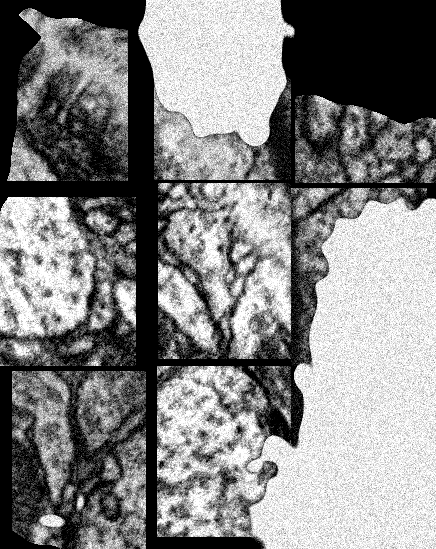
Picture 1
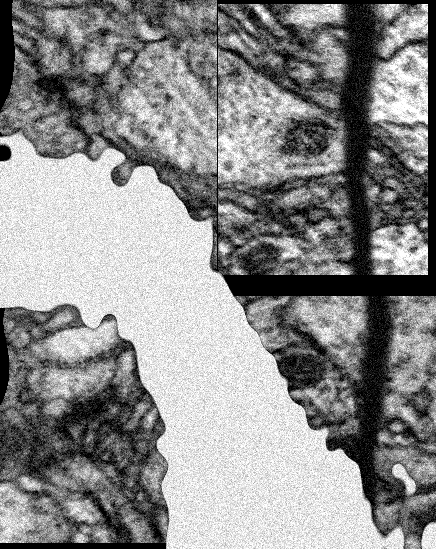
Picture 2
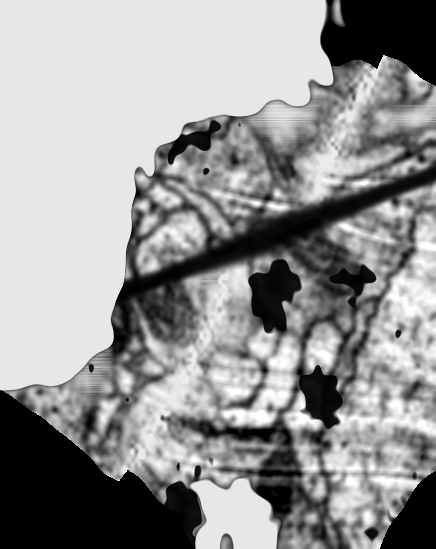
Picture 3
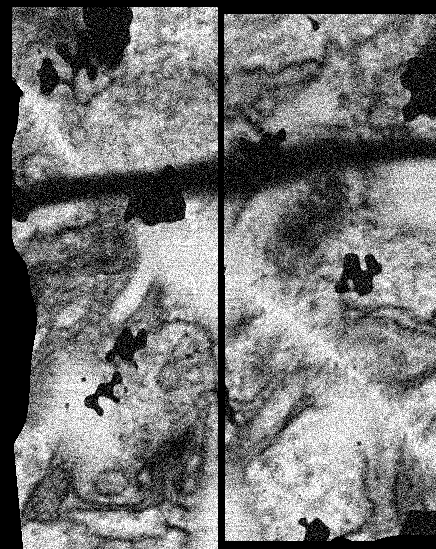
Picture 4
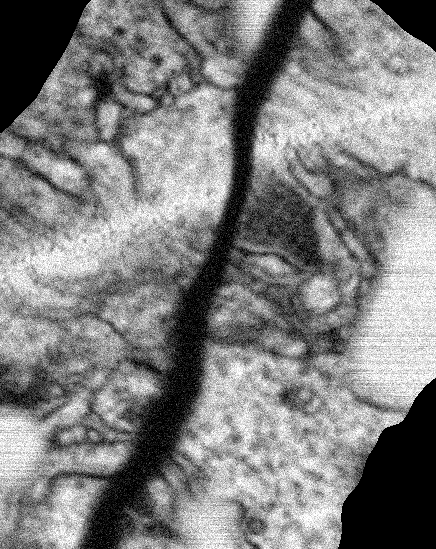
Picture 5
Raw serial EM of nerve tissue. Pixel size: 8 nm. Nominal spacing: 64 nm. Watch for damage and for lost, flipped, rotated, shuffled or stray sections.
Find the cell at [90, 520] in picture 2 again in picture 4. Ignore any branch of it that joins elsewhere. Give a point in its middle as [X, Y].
[118, 524]

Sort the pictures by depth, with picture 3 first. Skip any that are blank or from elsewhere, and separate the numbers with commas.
3, 1, 4, 5, 2

